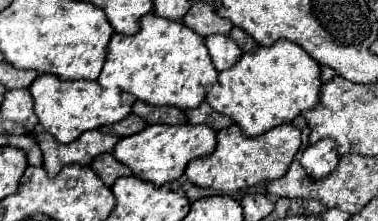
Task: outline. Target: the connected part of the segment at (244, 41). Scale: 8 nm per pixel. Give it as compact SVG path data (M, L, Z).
M232 28L230 38L232 38L244 52L252 52L252 50L258 48L258 44L254 42L254 38L250 38L242 28Z

